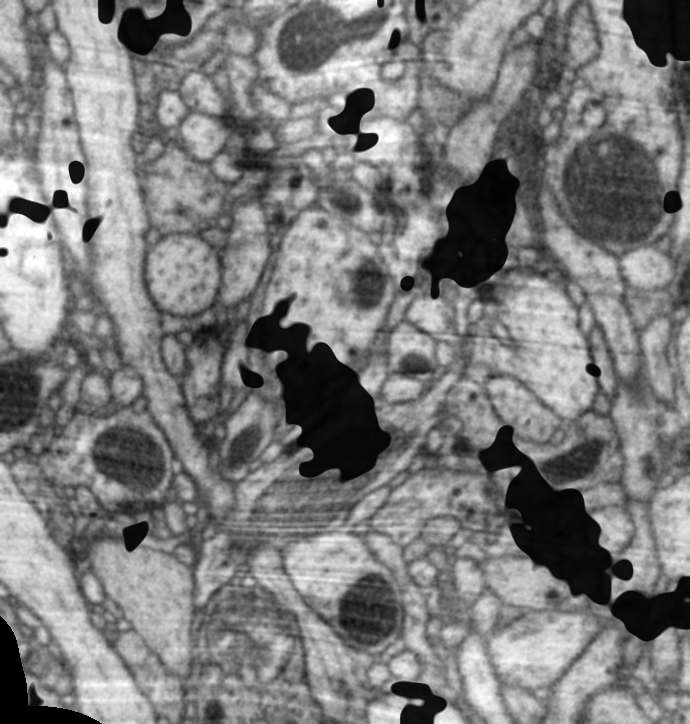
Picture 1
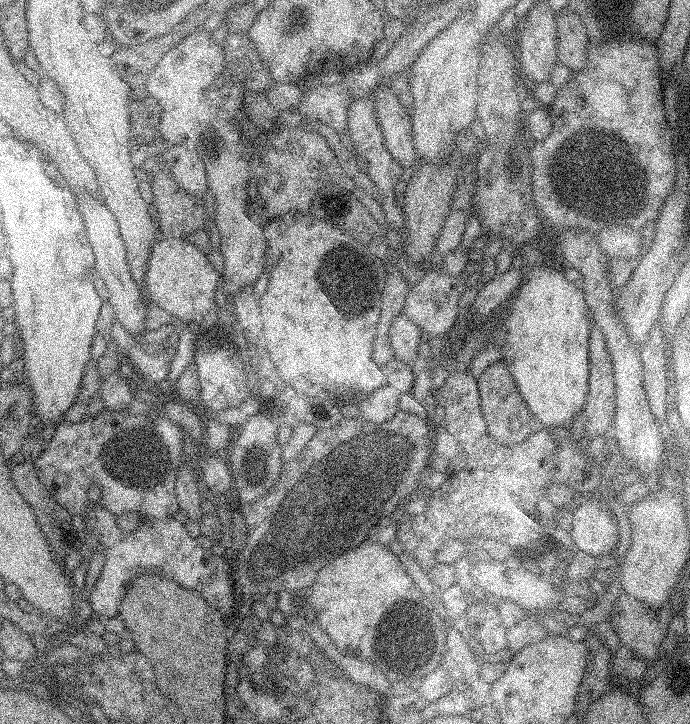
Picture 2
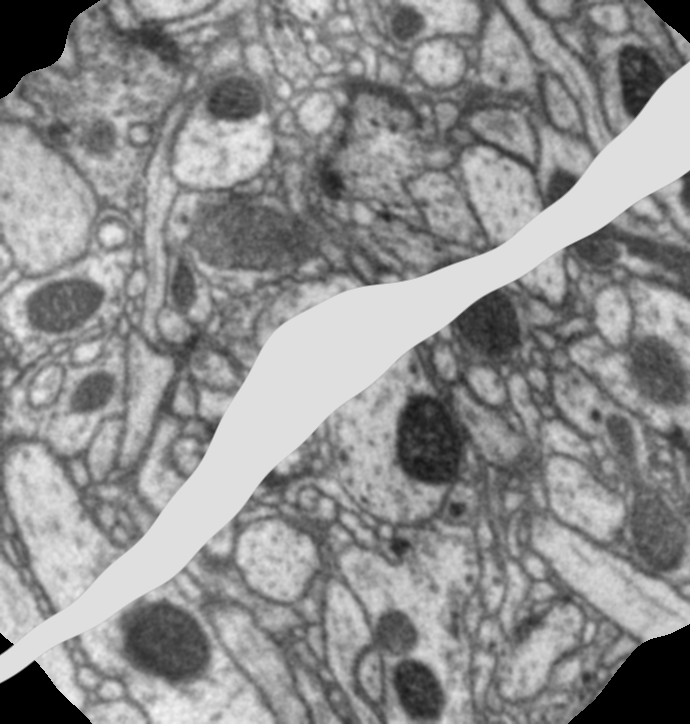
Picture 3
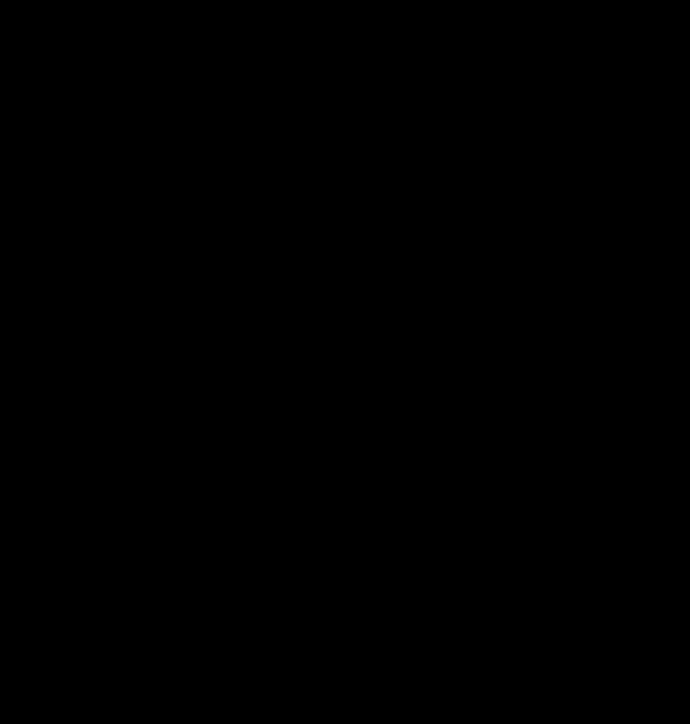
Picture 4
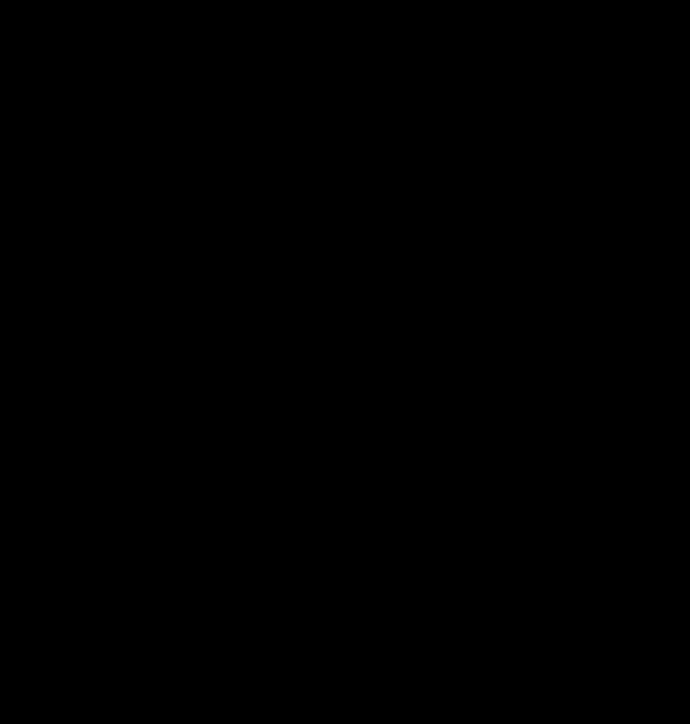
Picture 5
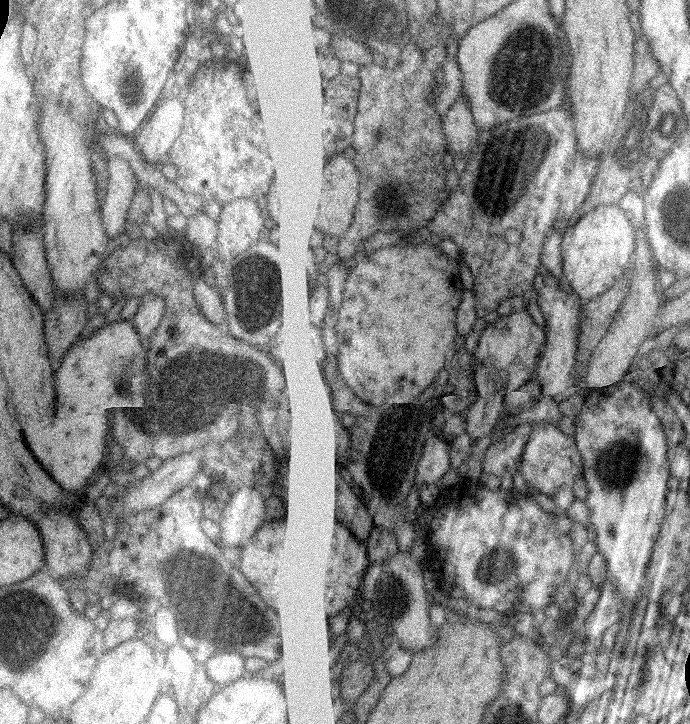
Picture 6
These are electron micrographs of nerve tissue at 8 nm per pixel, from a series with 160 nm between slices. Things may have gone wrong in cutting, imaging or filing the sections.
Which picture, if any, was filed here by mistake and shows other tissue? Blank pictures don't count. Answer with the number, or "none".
none

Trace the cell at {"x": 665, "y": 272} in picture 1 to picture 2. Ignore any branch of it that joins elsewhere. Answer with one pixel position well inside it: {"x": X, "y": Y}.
{"x": 617, "y": 243}

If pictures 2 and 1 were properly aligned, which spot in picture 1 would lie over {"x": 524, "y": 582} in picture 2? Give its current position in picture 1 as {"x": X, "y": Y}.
{"x": 505, "y": 561}

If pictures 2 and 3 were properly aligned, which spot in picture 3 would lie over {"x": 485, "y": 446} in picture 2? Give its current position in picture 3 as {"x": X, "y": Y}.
{"x": 407, "y": 185}

